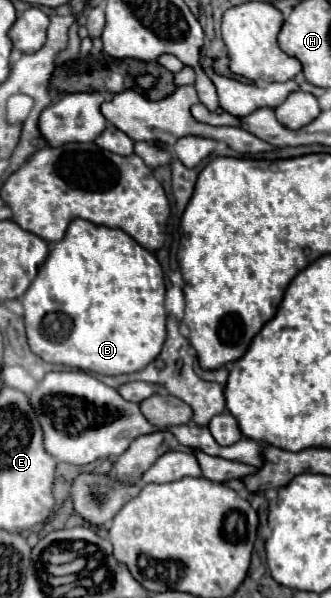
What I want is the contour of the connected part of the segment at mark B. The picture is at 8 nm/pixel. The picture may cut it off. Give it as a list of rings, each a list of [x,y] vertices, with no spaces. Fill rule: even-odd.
[[[74,219],[68,225],[68,231],[64,235],[62,241],[54,243],[50,249],[48,259],[44,261],[44,265],[38,269],[36,279],[32,281],[32,285],[28,287],[28,291],[20,297],[22,305],[24,305],[24,325],[26,325],[26,337],[28,337],[28,345],[30,351],[34,355],[38,355],[40,359],[48,361],[48,363],[56,363],[56,365],[66,365],[70,369],[80,369],[80,371],[92,371],[92,373],[100,373],[100,375],[122,375],[122,373],[134,373],[134,371],[142,371],[142,367],[146,367],[146,363],[152,363],[162,351],[162,343],[166,341],[166,309],[164,309],[164,273],[160,263],[156,261],[156,257],[146,251],[144,247],[140,247],[128,233],[124,233],[122,229],[108,229],[104,225],[94,225],[86,219]]]

